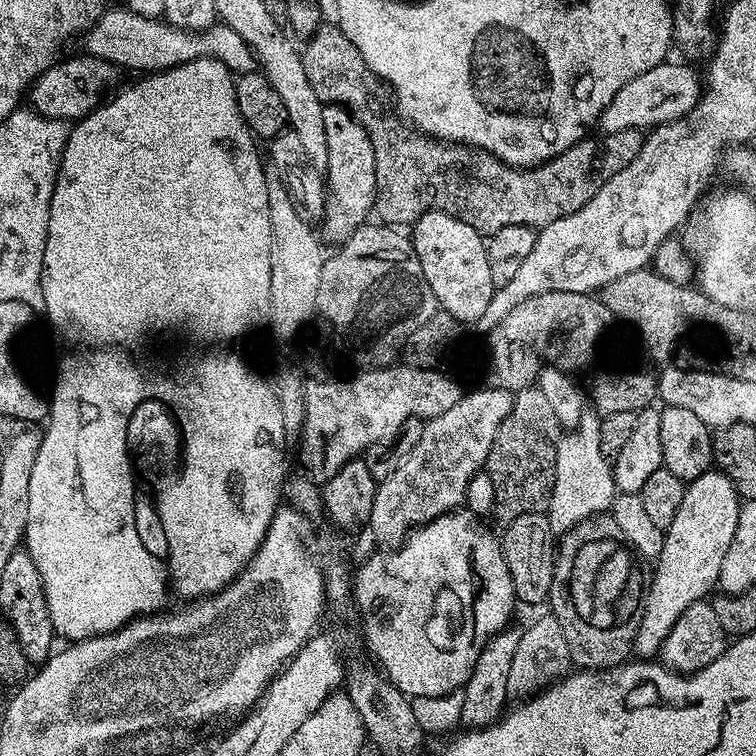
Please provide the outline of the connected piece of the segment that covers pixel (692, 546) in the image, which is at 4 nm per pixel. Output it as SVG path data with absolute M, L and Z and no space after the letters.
M709 470L687 481L682 506L678 506L674 522L670 522L670 526L664 529L662 554L655 557L656 573L653 576L651 573L646 588L642 622L632 643L632 652L637 657L655 657L666 634L681 614L694 602L705 599L719 585L722 558L726 558L734 530L738 530L741 503L735 482L727 472Z

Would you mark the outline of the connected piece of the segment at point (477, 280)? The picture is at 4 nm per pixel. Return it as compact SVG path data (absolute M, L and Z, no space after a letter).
M423 212L411 225L410 239L414 254L418 254L418 262L422 262L422 274L430 290L434 290L437 305L461 325L479 322L486 306L490 306L494 291L482 233L445 212Z

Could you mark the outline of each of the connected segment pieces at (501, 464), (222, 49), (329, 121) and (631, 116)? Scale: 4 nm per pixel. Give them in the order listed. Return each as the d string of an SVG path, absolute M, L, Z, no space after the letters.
M537 386L521 390L507 418L499 424L484 467L494 485L493 513L502 522L526 513L547 511L556 473L557 443L561 435L562 429L546 394Z
M123 6L109 7L104 11L88 29L82 43L87 55L116 64L121 70L133 68L140 72L136 74L164 72L191 60L201 60L203 56L221 60L233 74L254 72L258 68L258 61L248 43L223 22L205 32L183 32L163 19L138 16Z
M325 104L322 126L326 126L326 203L322 236L332 246L339 246L373 215L376 207L376 163L370 134L339 104Z
M665 62L646 70L646 74L638 74L638 78L630 78L622 90L614 96L614 102L606 106L598 121L601 133L621 132L627 128L651 130L660 128L675 120L680 120L698 103L702 95L702 76L695 72L693 65L672 64Z

